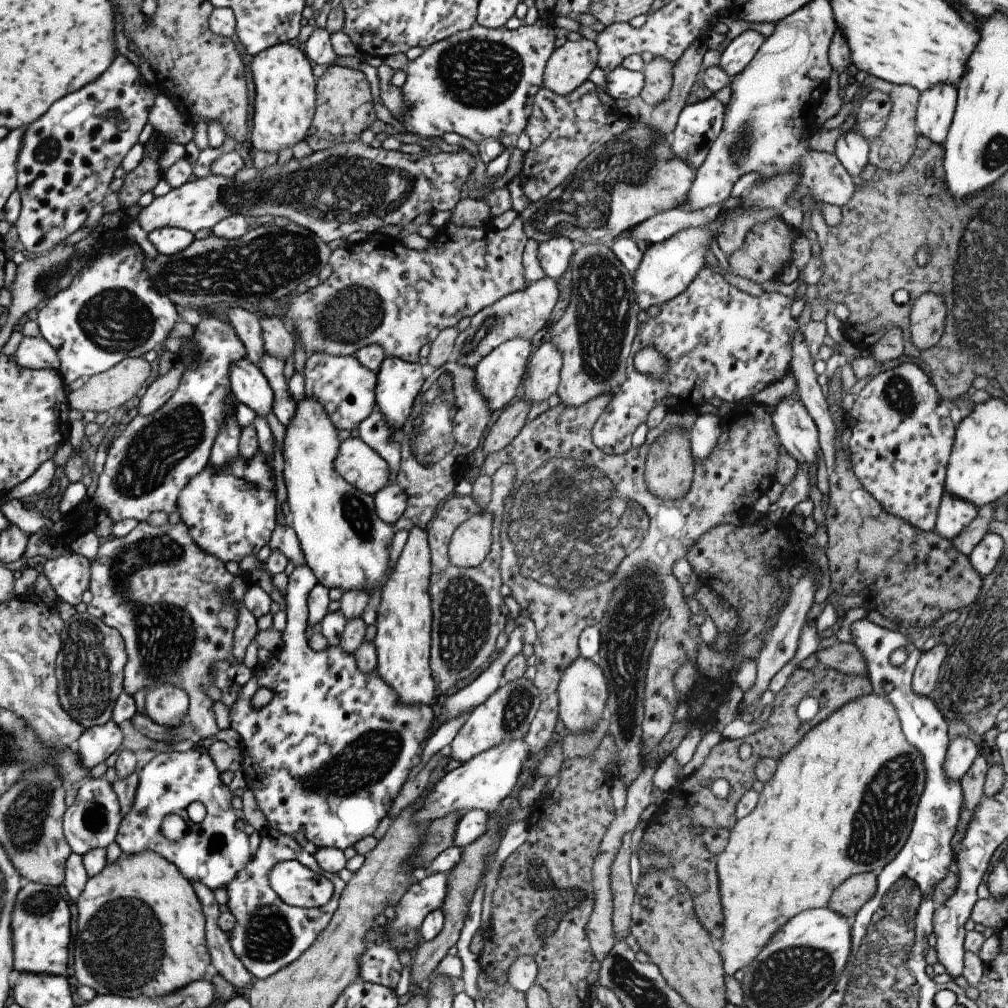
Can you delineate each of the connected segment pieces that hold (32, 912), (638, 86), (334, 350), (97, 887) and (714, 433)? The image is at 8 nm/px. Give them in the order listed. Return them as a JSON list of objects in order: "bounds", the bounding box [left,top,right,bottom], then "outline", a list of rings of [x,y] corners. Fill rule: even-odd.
[{"bounds":[11,881,69,976],"outline":[[[24,881],[11,910],[11,950],[13,972],[64,976],[69,960],[69,909],[67,900],[55,886]]]},{"bounds":[604,65,643,100],"outline":[[[619,65],[605,76],[604,94],[613,100],[630,100],[637,96],[643,88],[642,72],[630,71]]]},{"bounds":[252,215,529,363],"outline":[[[517,215],[507,228],[500,230],[490,228],[489,226],[455,226],[451,220],[447,220],[441,227],[437,228],[437,230],[433,238],[427,239],[427,242],[429,242],[427,250],[408,249],[399,239],[395,239],[393,236],[387,237],[378,232],[375,232],[362,241],[349,242],[342,248],[336,248],[329,254],[327,265],[331,267],[331,274],[329,274],[328,278],[325,278],[322,282],[318,282],[315,287],[307,289],[302,294],[295,294],[295,296],[293,296],[293,294],[291,294],[291,296],[286,294],[283,300],[275,299],[260,302],[252,311],[257,315],[261,314],[261,316],[277,316],[277,318],[281,318],[291,333],[294,327],[295,334],[297,334],[297,338],[299,338],[299,344],[301,344],[301,348],[303,348],[307,355],[313,352],[321,352],[321,355],[353,356],[353,354],[360,348],[363,348],[363,346],[377,344],[377,346],[381,346],[385,357],[391,356],[393,358],[403,359],[405,362],[417,363],[417,352],[419,348],[421,348],[423,344],[430,344],[441,330],[455,327],[455,324],[457,324],[461,318],[470,318],[470,316],[473,316],[482,308],[493,304],[493,302],[497,302],[497,300],[501,300],[503,296],[509,296],[509,294],[513,294],[513,292],[525,290],[525,288],[529,286],[529,282],[525,282],[525,278],[523,278],[523,266],[521,266],[521,257],[527,240],[527,236],[523,234],[523,218],[521,218],[521,216]]]},{"bounds":[71,850,210,998],"outline":[[[151,850],[129,856],[121,854],[115,862],[105,864],[99,874],[87,878],[75,902],[78,934],[71,952],[74,976],[79,985],[93,988],[96,995],[161,998],[209,975],[210,956],[205,946],[205,917],[201,904],[190,881],[159,854]]]},{"bounds":[689,414,720,461],"outline":[[[697,414],[694,423],[689,431],[689,446],[691,456],[695,461],[707,458],[716,448],[720,440],[720,421],[715,414]]]}]

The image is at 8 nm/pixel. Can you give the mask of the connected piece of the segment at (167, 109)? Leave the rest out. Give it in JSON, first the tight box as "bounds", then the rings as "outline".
{"bounds":[147,94,194,144],"outline":[[[164,94],[155,96],[153,106],[148,112],[147,123],[151,124],[152,130],[165,136],[165,140],[172,143],[187,144],[193,142],[194,124],[187,122],[177,112],[173,102]]]}

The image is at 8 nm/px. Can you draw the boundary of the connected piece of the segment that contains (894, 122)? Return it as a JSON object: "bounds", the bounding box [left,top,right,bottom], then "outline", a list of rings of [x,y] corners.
{"bounds":[867,85,920,173],"outline":[[[893,85],[893,90],[889,92],[889,118],[879,132],[877,138],[868,141],[867,162],[879,170],[888,170],[889,173],[899,173],[907,164],[915,142],[919,134],[915,124],[915,111],[920,96],[920,92],[913,86]]]}

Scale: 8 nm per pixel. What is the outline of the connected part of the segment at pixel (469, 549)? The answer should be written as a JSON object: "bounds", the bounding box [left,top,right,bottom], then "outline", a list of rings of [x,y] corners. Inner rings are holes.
{"bounds":[448,512,493,567],"outline":[[[479,512],[462,522],[450,536],[448,559],[456,567],[476,567],[488,555],[493,518]]]}

